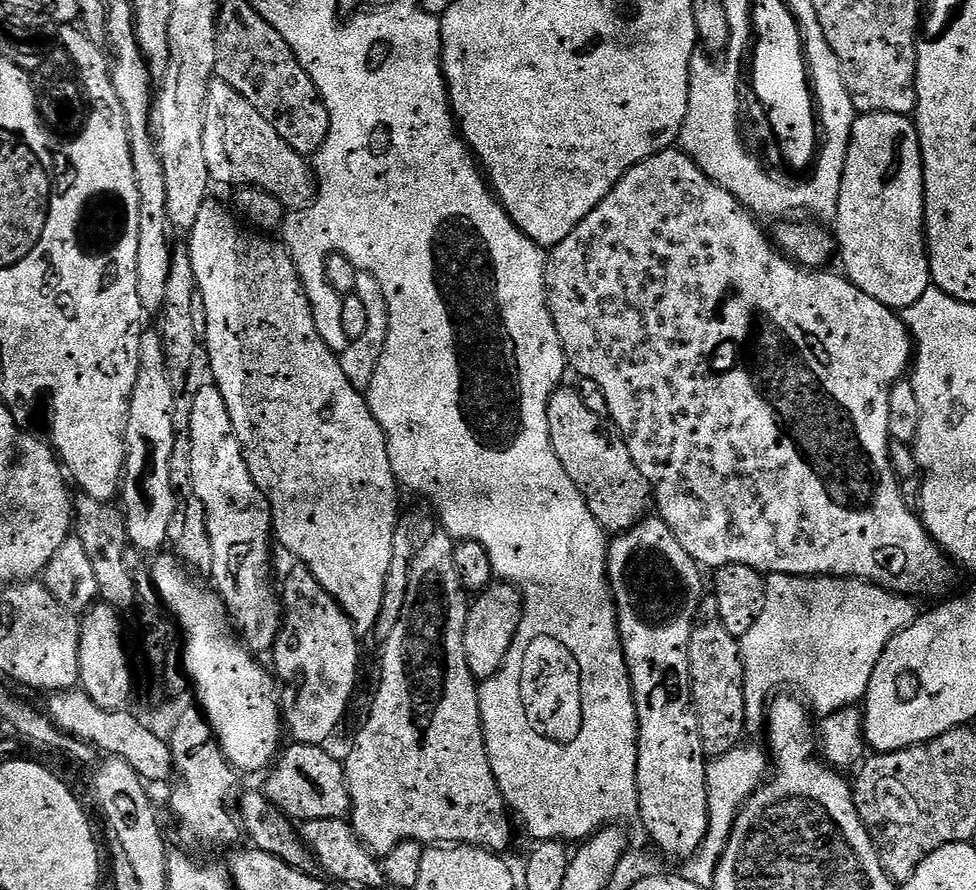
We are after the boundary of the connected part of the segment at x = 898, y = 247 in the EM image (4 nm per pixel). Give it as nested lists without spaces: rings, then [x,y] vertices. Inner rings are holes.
[[[866,112],[857,115],[850,138],[850,150],[846,154],[842,190],[838,198],[834,223],[836,223],[834,240],[838,245],[838,260],[840,256],[841,262],[844,263],[843,275],[847,276],[854,286],[858,286],[858,290],[870,294],[870,298],[878,298],[878,302],[882,302],[887,308],[893,310],[903,310],[914,306],[914,302],[918,302],[918,298],[926,294],[926,290],[932,284],[932,271],[928,265],[928,245],[924,234],[924,163],[920,153],[920,139],[916,133],[916,125],[909,117],[885,112]]]

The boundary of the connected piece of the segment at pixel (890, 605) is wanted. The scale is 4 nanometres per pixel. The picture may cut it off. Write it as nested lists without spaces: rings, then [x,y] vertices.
[[[773,572],[765,579],[764,585],[766,602],[762,606],[762,614],[758,614],[758,622],[754,622],[740,640],[740,653],[744,659],[747,731],[752,733],[765,727],[770,701],[781,691],[780,684],[797,684],[812,699],[813,709],[816,707],[824,716],[836,712],[818,728],[818,746],[822,756],[824,752],[823,759],[836,770],[855,769],[866,756],[864,713],[859,707],[848,707],[859,705],[867,696],[878,658],[882,658],[889,642],[903,628],[916,621],[918,609],[909,597],[898,596],[873,583],[861,586],[852,578],[787,576]]]

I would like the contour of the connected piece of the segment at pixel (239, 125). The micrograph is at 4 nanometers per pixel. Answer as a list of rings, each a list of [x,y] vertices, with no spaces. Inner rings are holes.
[[[213,79],[208,88],[208,105],[204,111],[206,118],[206,134],[202,134],[202,146],[206,146],[206,166],[208,175],[213,181],[220,184],[236,184],[235,186],[247,186],[260,188],[266,194],[270,194],[278,202],[282,202],[285,209],[299,210],[308,207],[316,198],[318,181],[310,167],[309,161],[291,148],[284,139],[238,94],[238,90],[231,88],[224,80]]]

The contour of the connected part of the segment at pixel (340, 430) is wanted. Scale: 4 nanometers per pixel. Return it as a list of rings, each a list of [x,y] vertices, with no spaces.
[[[215,198],[205,200],[202,210],[198,210],[198,222],[194,222],[187,237],[189,240],[186,241],[190,262],[194,266],[198,300],[202,305],[202,339],[208,345],[208,357],[212,367],[211,383],[215,384],[222,398],[226,398],[226,408],[230,410],[230,420],[234,422],[234,434],[244,451],[246,466],[254,482],[263,492],[272,513],[272,527],[279,547],[281,544],[286,551],[293,552],[300,559],[297,561],[311,570],[314,578],[318,578],[320,585],[339,602],[340,609],[352,619],[357,633],[371,633],[382,610],[382,594],[386,586],[386,574],[390,574],[390,562],[394,554],[394,534],[398,523],[398,511],[396,512],[398,481],[390,466],[388,440],[384,437],[382,426],[378,426],[370,410],[365,393],[359,392],[350,382],[350,378],[342,374],[337,353],[329,350],[318,334],[311,306],[303,290],[303,282],[299,278],[288,249],[283,243],[276,241],[275,244],[267,235],[257,234],[252,230],[244,232],[245,225],[231,211],[229,212]]]

